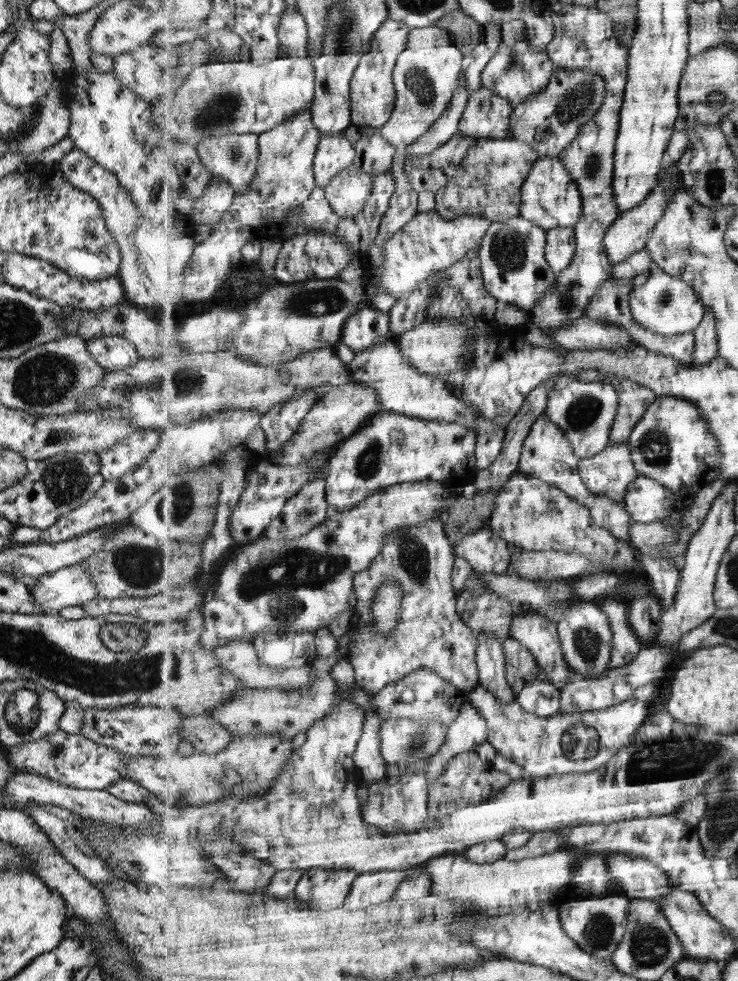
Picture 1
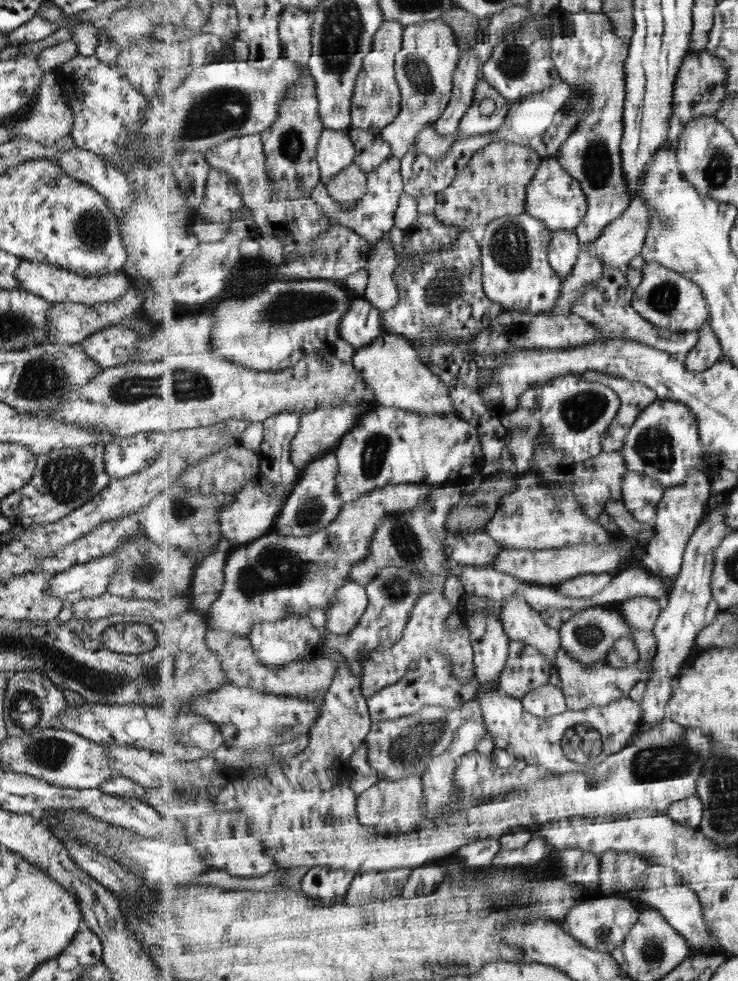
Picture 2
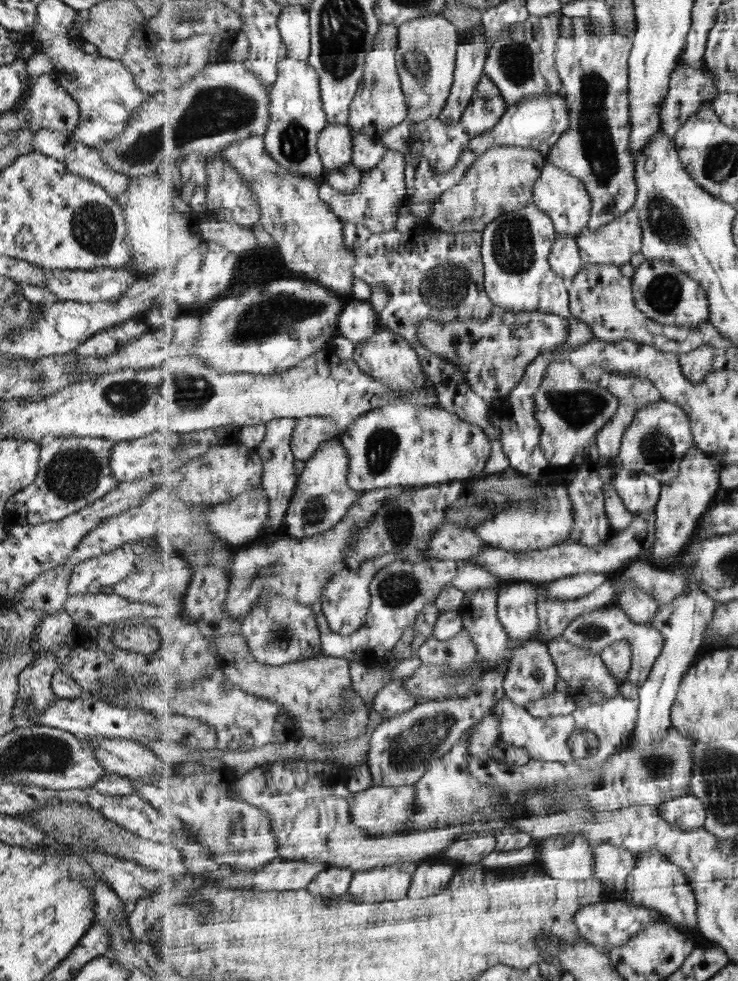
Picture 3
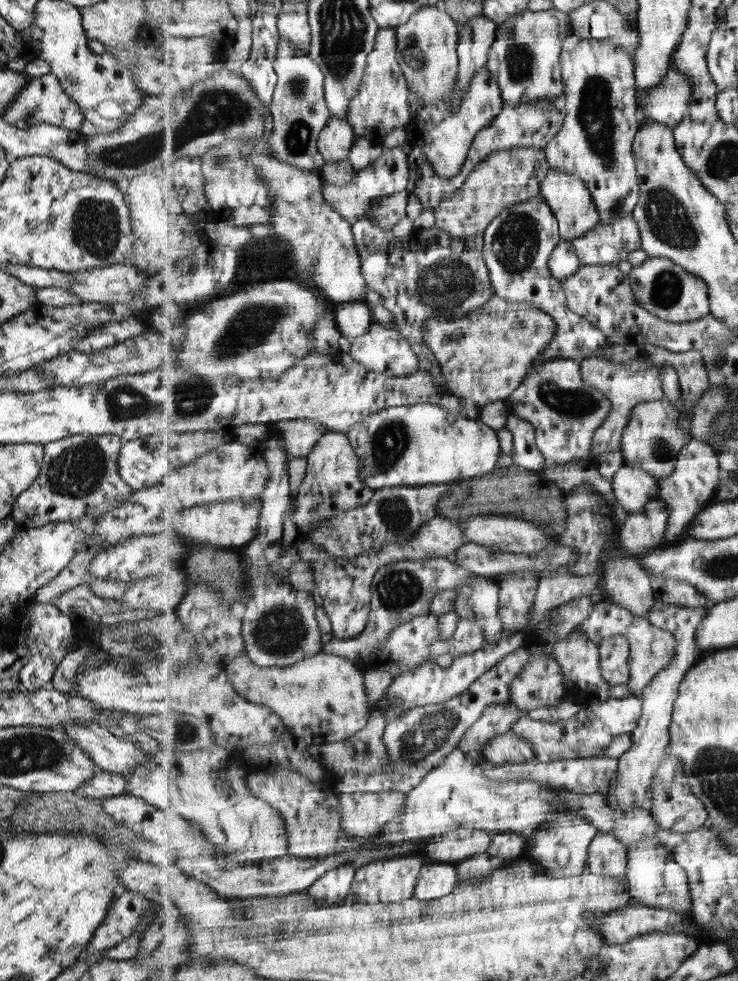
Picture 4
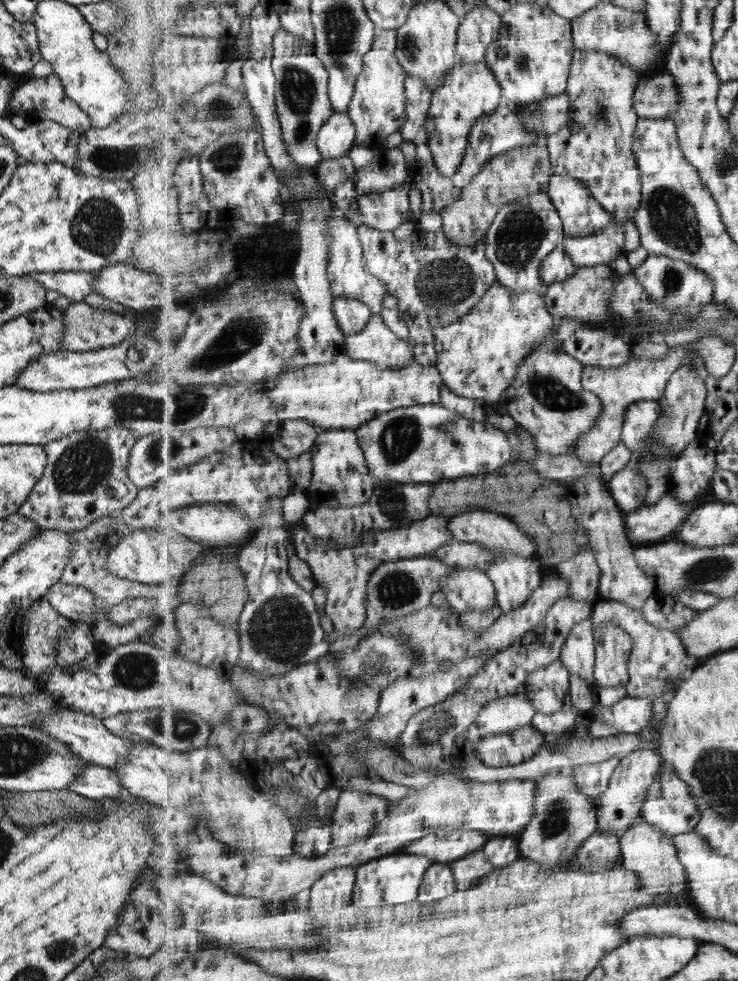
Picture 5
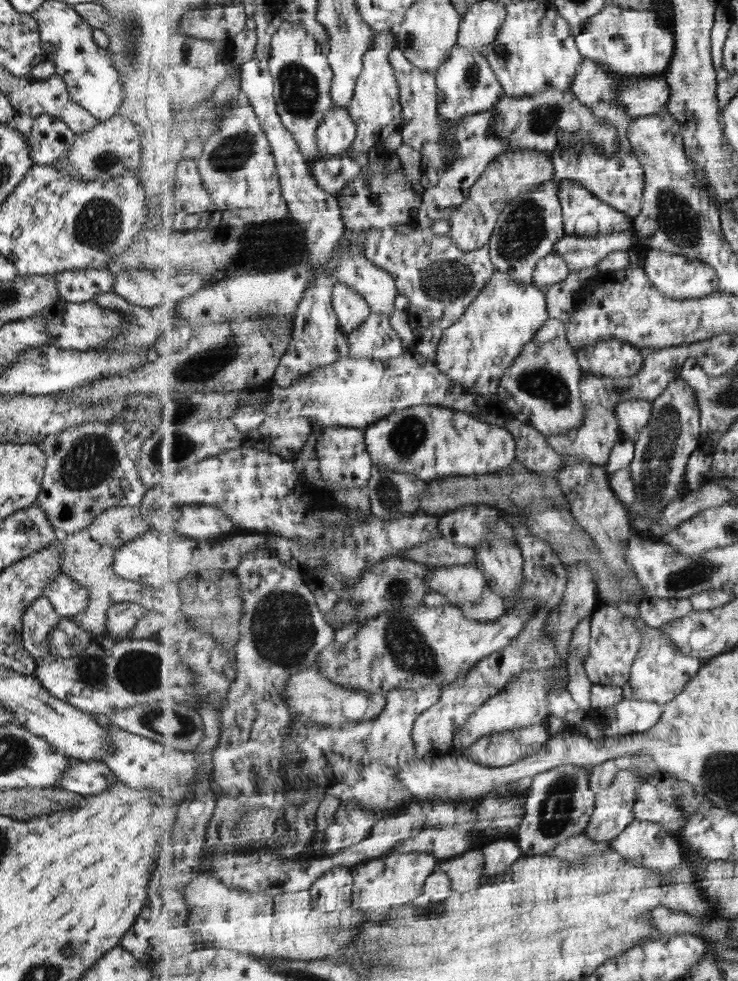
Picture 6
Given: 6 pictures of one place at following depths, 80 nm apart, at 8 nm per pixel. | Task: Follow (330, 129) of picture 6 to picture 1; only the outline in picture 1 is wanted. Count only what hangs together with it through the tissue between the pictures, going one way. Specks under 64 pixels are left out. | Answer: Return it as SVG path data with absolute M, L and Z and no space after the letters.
M345 134L322 136L314 160L317 186L326 187L344 170L355 164L357 150Z

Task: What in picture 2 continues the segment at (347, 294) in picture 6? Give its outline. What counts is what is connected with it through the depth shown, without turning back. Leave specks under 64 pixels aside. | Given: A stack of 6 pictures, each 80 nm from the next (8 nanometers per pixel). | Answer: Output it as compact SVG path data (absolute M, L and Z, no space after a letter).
M356 299L340 324L340 337L354 350L371 345L385 334L382 326L382 312L366 299Z

